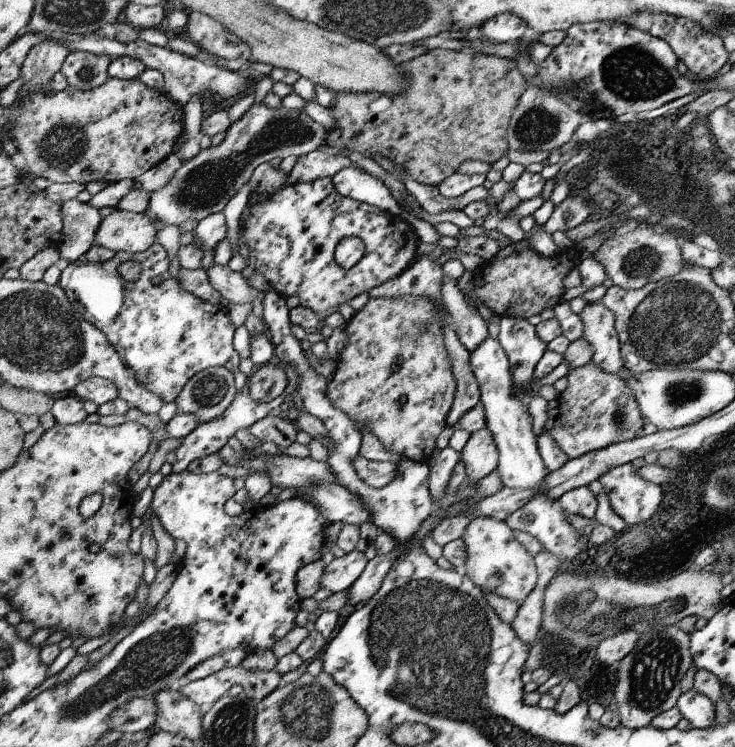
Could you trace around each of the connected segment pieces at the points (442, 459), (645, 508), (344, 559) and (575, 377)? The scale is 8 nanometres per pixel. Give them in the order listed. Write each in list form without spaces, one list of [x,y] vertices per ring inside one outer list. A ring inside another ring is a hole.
[[[446,445],[439,450],[437,456],[430,458],[429,465],[429,493],[433,500],[445,496],[445,486],[450,480],[453,468],[458,464],[461,459],[461,452],[456,451],[454,448]]]
[[[632,463],[610,469],[599,481],[608,494],[612,510],[629,526],[650,520],[664,498],[662,486],[642,478]]]
[[[356,550],[348,554],[336,555],[336,558],[324,568],[319,588],[326,589],[331,594],[348,590],[362,574],[367,562],[364,554]]]
[[[592,362],[570,369],[566,390],[549,401],[548,406],[545,430],[559,444],[562,452],[572,459],[611,444],[629,441],[637,437],[636,432],[646,423],[635,394],[626,381],[616,373],[605,373]]]

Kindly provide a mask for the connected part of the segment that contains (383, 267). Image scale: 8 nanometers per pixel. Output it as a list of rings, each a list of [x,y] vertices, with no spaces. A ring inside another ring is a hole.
[[[321,178],[307,183],[296,183],[293,185],[285,184],[283,187],[280,187],[277,191],[274,191],[269,195],[258,195],[256,197],[255,195],[250,194],[249,201],[241,216],[240,233],[243,234],[244,242],[249,246],[250,252],[252,251],[256,254],[255,270],[266,278],[270,283],[270,286],[286,299],[290,298],[290,296],[296,296],[300,305],[311,308],[322,320],[325,319],[326,316],[330,316],[333,312],[338,311],[338,304],[342,304],[343,302],[348,303],[354,296],[358,296],[358,294],[362,294],[363,292],[369,293],[372,288],[381,285],[385,280],[390,280],[391,278],[398,276],[403,270],[410,267],[415,261],[415,257],[417,256],[416,251],[420,244],[419,237],[412,226],[406,221],[406,216],[401,216],[397,219],[389,212],[380,210],[380,208],[339,195],[332,184],[331,178]],[[346,237],[360,237],[360,240],[365,244],[365,251],[360,262],[348,270],[342,268],[335,261],[334,256],[336,246],[338,246],[338,243]]]

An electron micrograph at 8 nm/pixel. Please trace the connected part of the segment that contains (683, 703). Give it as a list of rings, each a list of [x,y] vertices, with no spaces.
[[[694,689],[682,693],[676,707],[690,722],[692,729],[707,729],[715,724],[715,703]]]

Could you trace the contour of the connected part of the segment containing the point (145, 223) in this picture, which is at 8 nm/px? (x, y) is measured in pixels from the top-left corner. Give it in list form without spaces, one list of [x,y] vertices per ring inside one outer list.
[[[116,208],[101,220],[93,244],[115,253],[126,251],[138,254],[157,242],[156,227],[148,213],[135,213]]]

